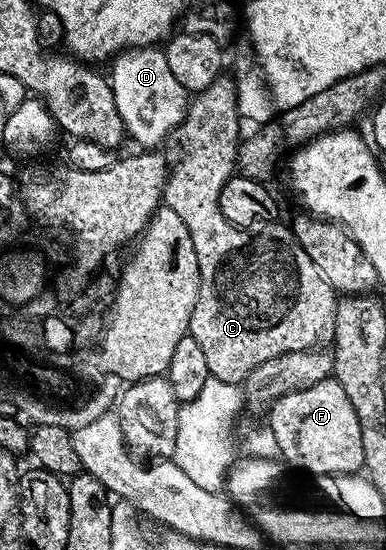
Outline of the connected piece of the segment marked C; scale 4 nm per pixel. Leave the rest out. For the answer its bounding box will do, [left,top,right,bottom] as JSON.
[162,74,337,384]

